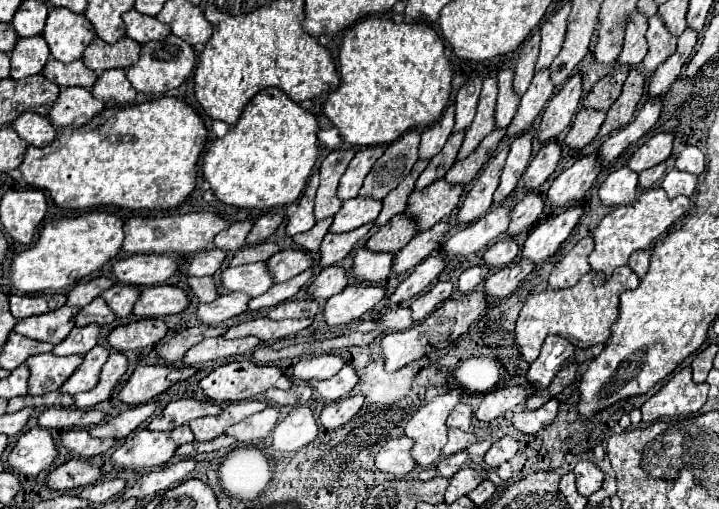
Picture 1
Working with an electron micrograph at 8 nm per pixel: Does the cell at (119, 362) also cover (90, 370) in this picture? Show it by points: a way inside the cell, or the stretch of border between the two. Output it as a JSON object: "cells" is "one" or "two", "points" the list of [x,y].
{"cells":"two","points":[[73,395],[93,390],[94,386],[98,385],[99,377],[101,377],[103,367],[106,365],[106,362],[109,361],[109,357],[112,351]]}

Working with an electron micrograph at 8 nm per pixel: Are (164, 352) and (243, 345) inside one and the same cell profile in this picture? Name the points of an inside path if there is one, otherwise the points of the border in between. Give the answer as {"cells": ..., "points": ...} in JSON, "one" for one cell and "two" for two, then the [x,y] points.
{"cells":"two","points":[[182,364],[182,360],[186,357],[188,350],[197,346],[202,340],[209,337],[223,337]]}

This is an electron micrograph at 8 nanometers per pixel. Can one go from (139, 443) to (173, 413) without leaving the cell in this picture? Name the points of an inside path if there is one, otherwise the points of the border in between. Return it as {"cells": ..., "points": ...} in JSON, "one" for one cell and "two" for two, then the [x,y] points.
{"cells":"two","points":[[147,429],[153,431],[170,431],[174,430],[174,428],[177,428],[178,426],[189,424]]}

